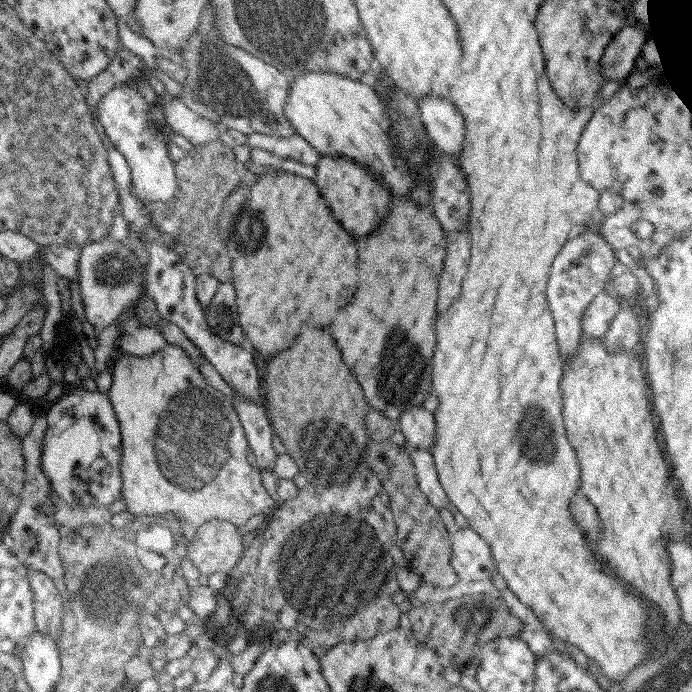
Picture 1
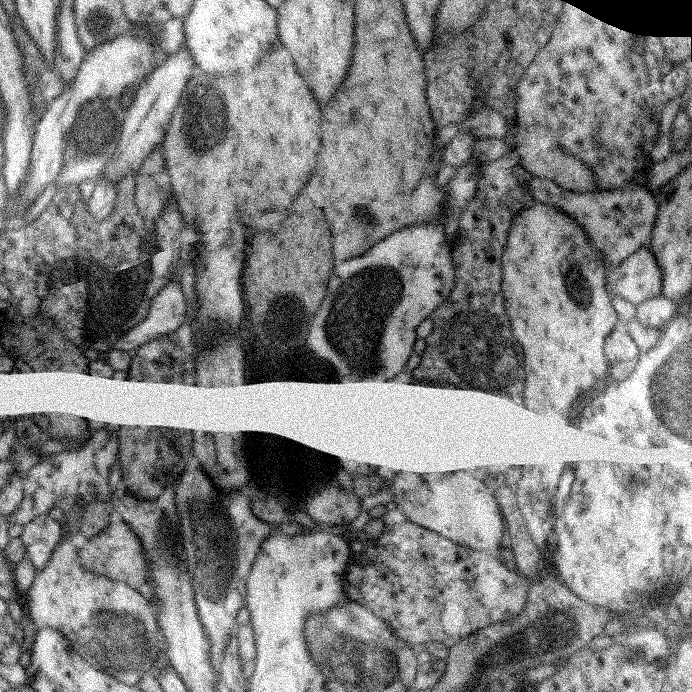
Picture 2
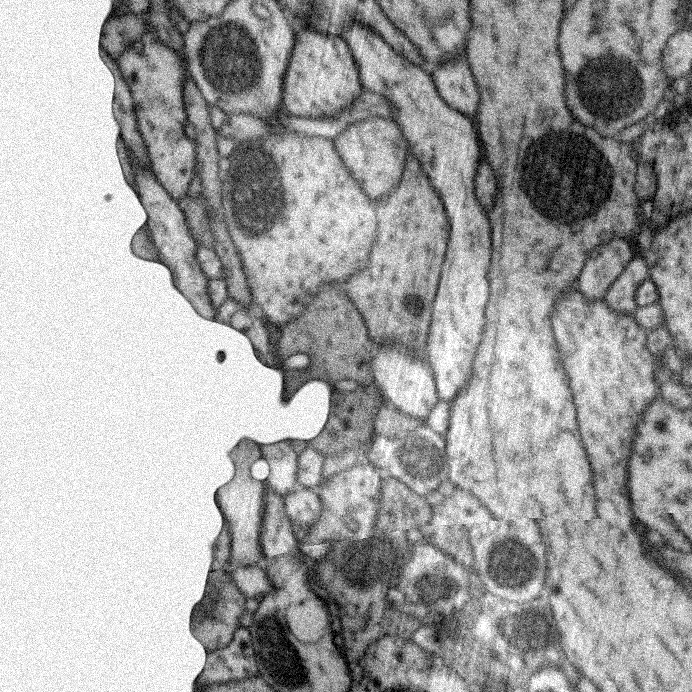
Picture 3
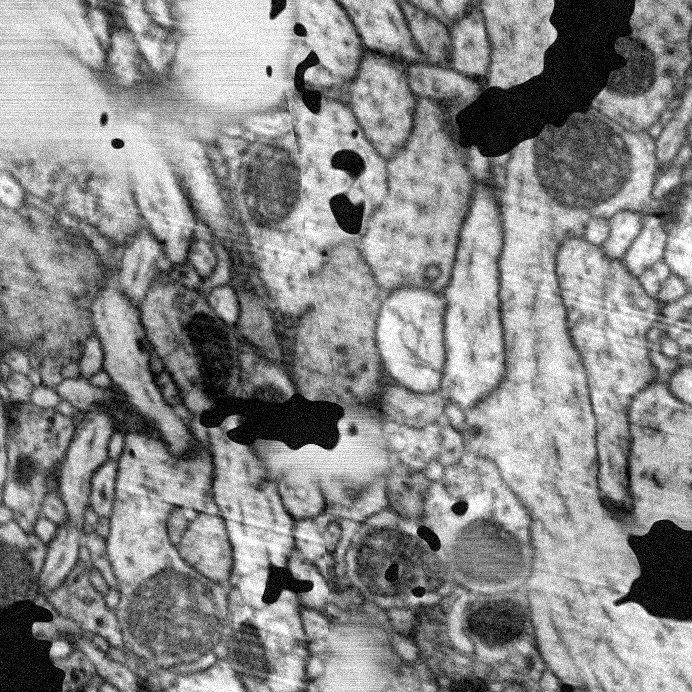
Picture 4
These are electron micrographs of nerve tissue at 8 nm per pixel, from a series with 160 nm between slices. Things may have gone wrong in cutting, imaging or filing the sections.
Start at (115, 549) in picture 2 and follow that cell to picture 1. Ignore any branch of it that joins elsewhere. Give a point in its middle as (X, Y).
(217, 547)

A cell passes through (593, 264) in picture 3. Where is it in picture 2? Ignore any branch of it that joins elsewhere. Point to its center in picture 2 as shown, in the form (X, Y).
(617, 223)

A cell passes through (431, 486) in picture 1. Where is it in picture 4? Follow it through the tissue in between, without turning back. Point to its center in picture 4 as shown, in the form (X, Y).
(416, 448)

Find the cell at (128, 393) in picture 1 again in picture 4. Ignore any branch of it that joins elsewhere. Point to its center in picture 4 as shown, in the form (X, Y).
(167, 613)

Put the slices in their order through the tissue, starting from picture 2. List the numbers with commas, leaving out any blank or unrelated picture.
2, 4, 3, 1

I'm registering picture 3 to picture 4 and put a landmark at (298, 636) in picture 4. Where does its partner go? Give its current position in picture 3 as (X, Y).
(320, 616)

